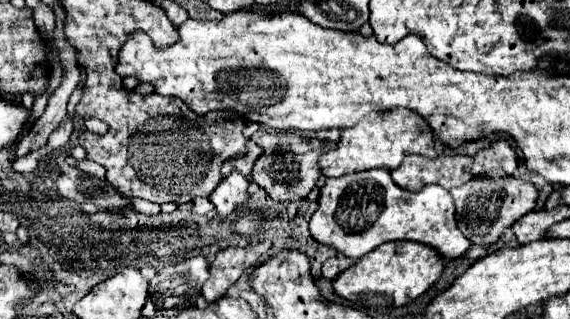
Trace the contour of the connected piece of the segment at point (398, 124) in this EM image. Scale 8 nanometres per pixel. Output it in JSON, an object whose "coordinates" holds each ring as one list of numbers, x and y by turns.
{"coordinates":[[396,108,384,116,364,118,354,128,342,130,342,138,336,150,330,150,318,158,322,174,328,178,338,178,352,172,362,172,370,168,386,168,394,170,408,154,420,154,428,158,436,158,438,152,434,148,434,138,426,124,420,120,418,114,406,108]]}

